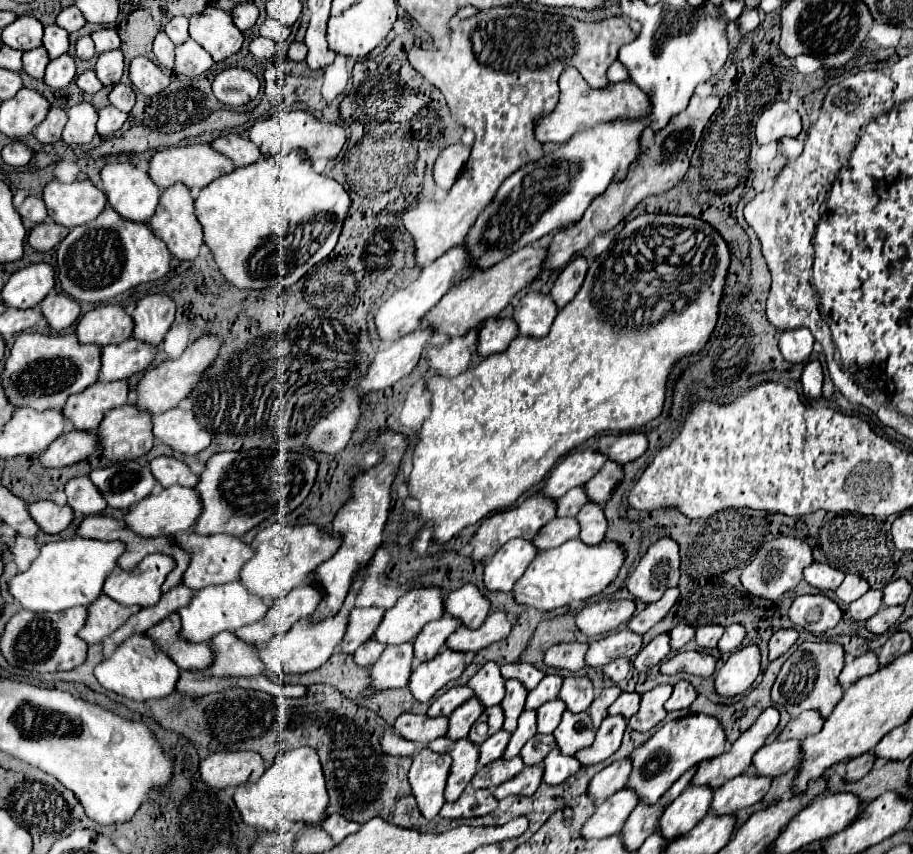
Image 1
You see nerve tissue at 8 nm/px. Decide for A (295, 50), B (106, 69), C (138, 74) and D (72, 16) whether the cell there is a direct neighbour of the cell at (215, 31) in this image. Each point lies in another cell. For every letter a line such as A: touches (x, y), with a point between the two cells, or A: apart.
A: apart
B: apart
C: apart
D: apart

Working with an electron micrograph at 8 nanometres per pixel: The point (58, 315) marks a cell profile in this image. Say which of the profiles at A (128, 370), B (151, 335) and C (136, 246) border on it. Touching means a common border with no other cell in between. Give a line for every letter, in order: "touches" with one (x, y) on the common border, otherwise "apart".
A: apart
B: apart
C: touches (70, 296)

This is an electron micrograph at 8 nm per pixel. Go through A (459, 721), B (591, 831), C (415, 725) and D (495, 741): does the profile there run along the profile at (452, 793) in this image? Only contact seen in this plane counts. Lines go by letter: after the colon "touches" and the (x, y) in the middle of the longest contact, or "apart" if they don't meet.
A: touches (454, 738)
B: apart
C: touches (436, 738)
D: touches (479, 756)

